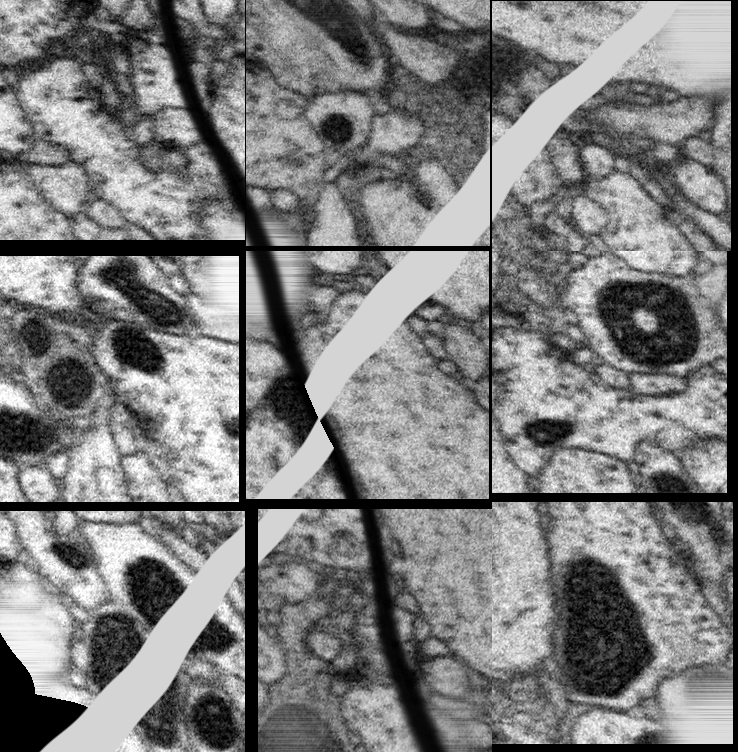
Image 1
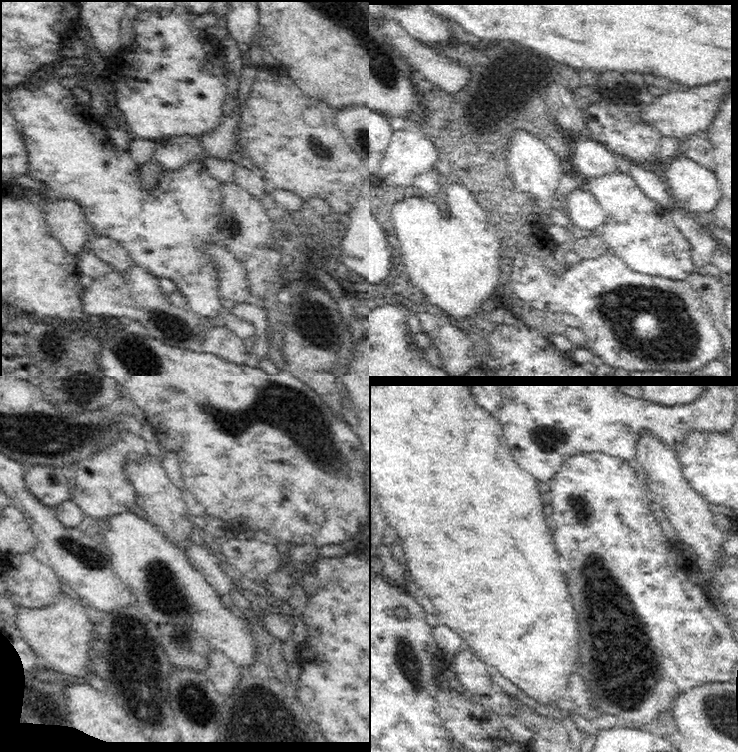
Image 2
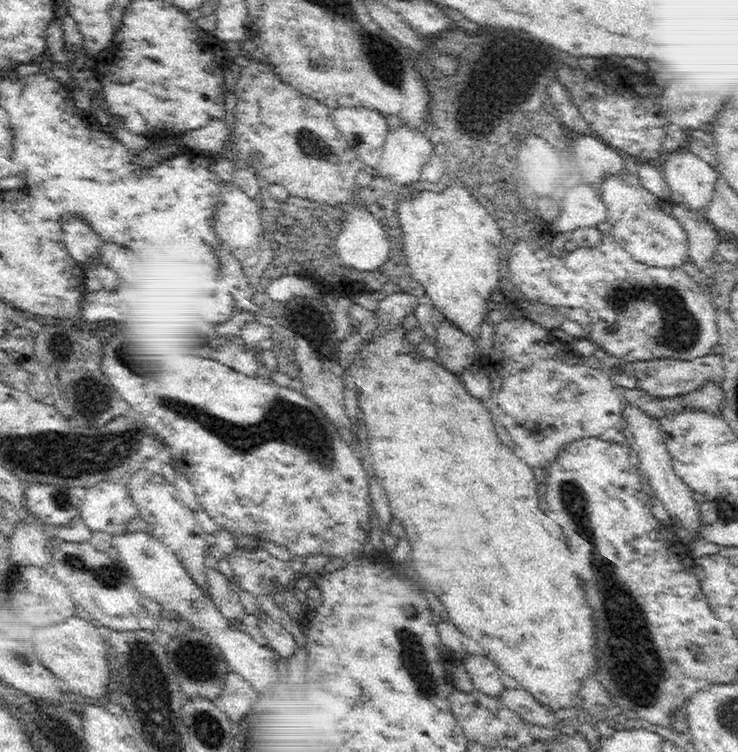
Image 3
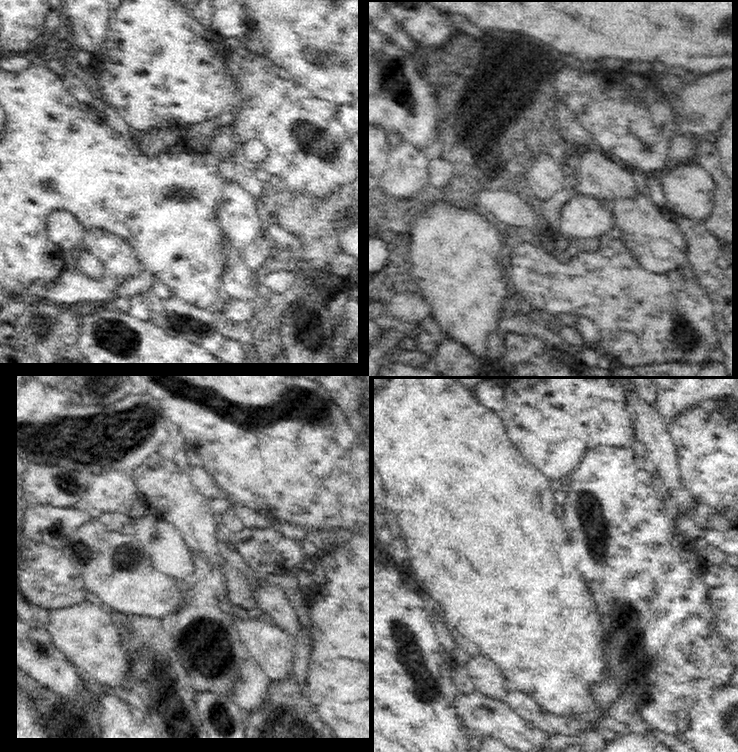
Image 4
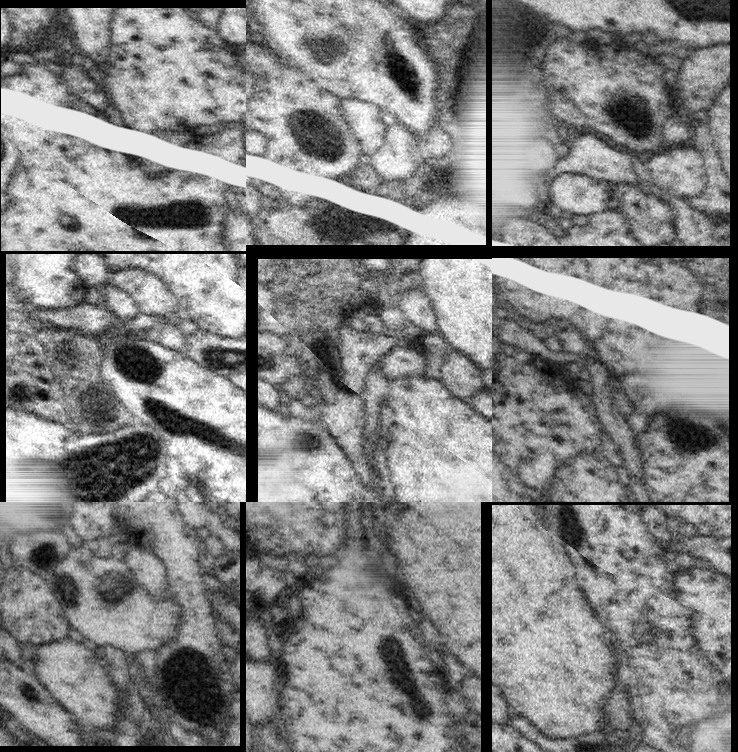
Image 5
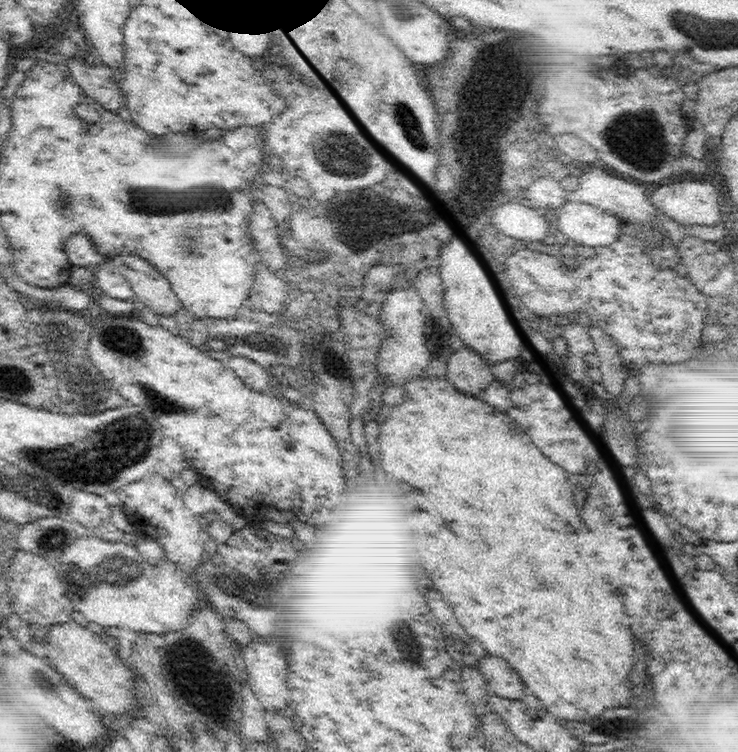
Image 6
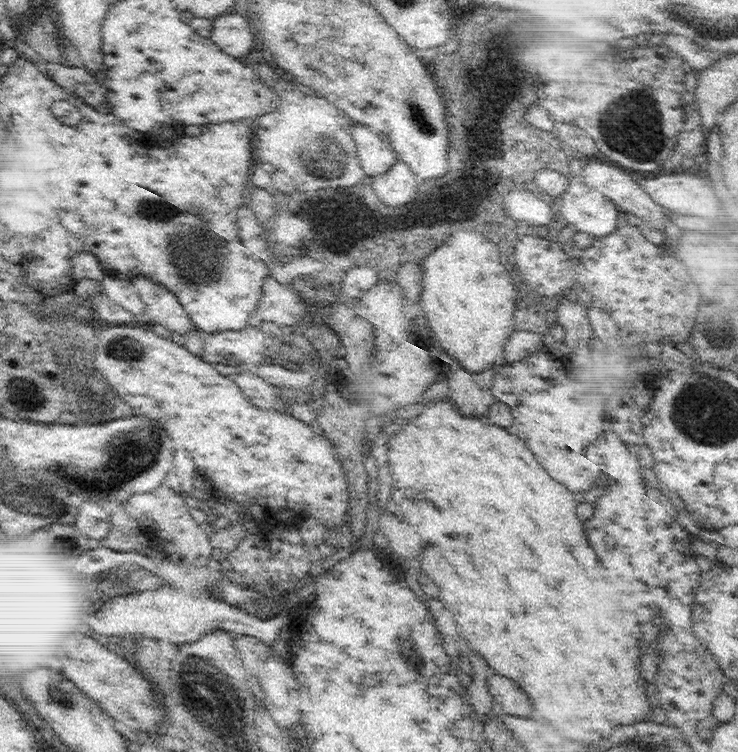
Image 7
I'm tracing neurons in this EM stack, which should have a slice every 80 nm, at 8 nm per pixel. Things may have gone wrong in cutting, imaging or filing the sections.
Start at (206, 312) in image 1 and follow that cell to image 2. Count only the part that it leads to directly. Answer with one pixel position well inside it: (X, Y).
(224, 344)

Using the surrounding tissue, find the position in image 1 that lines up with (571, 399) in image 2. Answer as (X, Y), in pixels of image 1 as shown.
(567, 397)

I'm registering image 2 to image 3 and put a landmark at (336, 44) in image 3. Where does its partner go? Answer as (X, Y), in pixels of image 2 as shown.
(345, 50)

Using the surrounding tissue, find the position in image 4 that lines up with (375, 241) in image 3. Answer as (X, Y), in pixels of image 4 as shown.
(377, 248)

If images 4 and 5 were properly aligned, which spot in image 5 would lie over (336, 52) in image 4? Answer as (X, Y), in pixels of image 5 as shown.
(334, 39)

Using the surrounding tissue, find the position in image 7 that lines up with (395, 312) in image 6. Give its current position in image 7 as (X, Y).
(376, 311)

